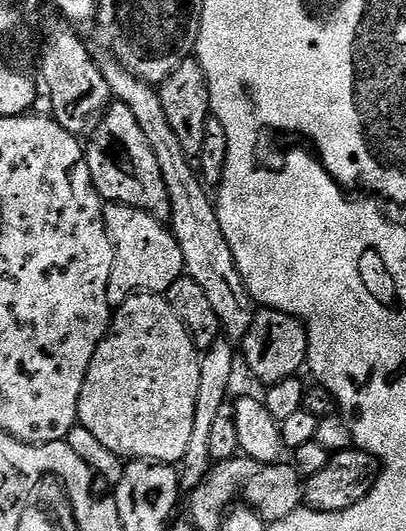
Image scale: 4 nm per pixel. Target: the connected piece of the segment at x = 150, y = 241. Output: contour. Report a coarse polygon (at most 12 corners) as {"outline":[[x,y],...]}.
{"outline":[[107,203],[114,248],[108,302],[167,295],[185,277],[171,229]]}

